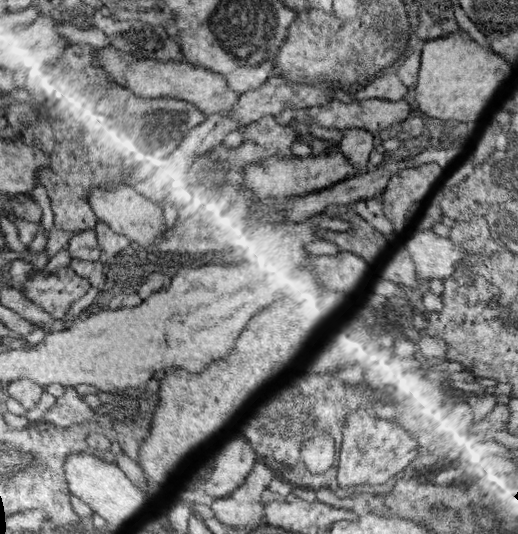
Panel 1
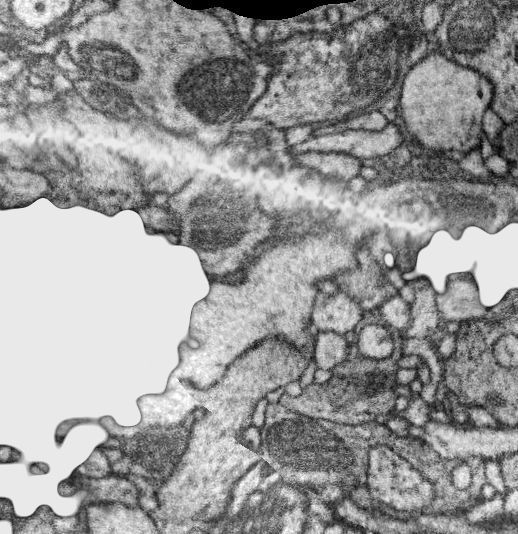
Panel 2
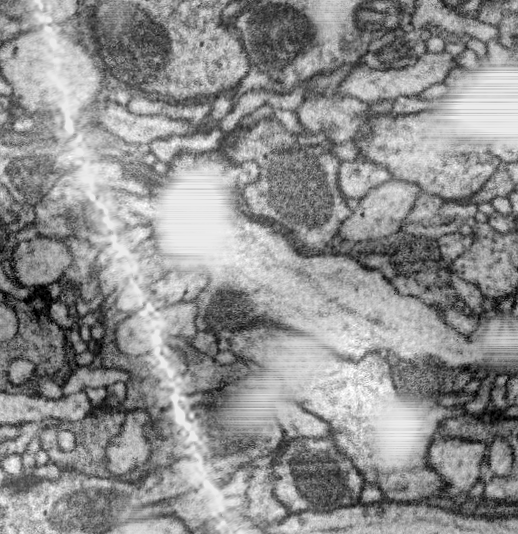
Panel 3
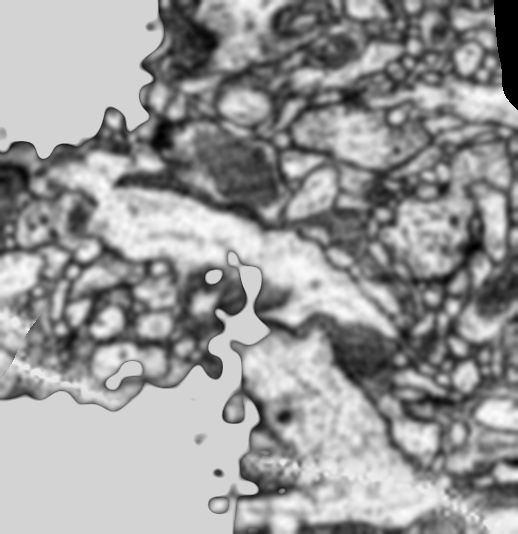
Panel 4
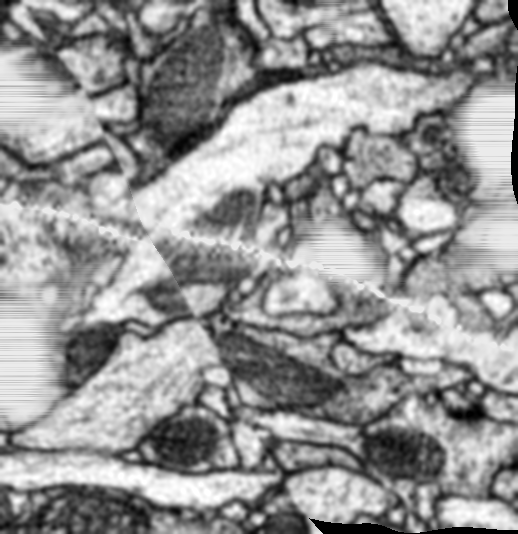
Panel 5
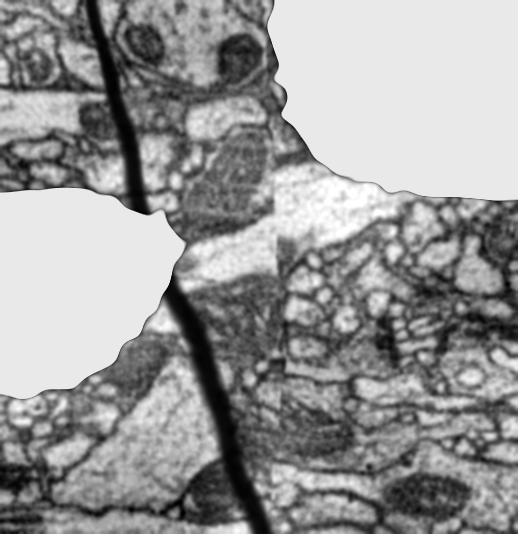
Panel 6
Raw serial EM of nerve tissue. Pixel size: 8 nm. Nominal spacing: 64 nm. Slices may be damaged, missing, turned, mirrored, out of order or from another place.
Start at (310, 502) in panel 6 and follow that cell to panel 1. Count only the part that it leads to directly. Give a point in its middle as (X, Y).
(312, 520)

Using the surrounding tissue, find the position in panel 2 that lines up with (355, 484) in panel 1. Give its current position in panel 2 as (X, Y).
(382, 509)

